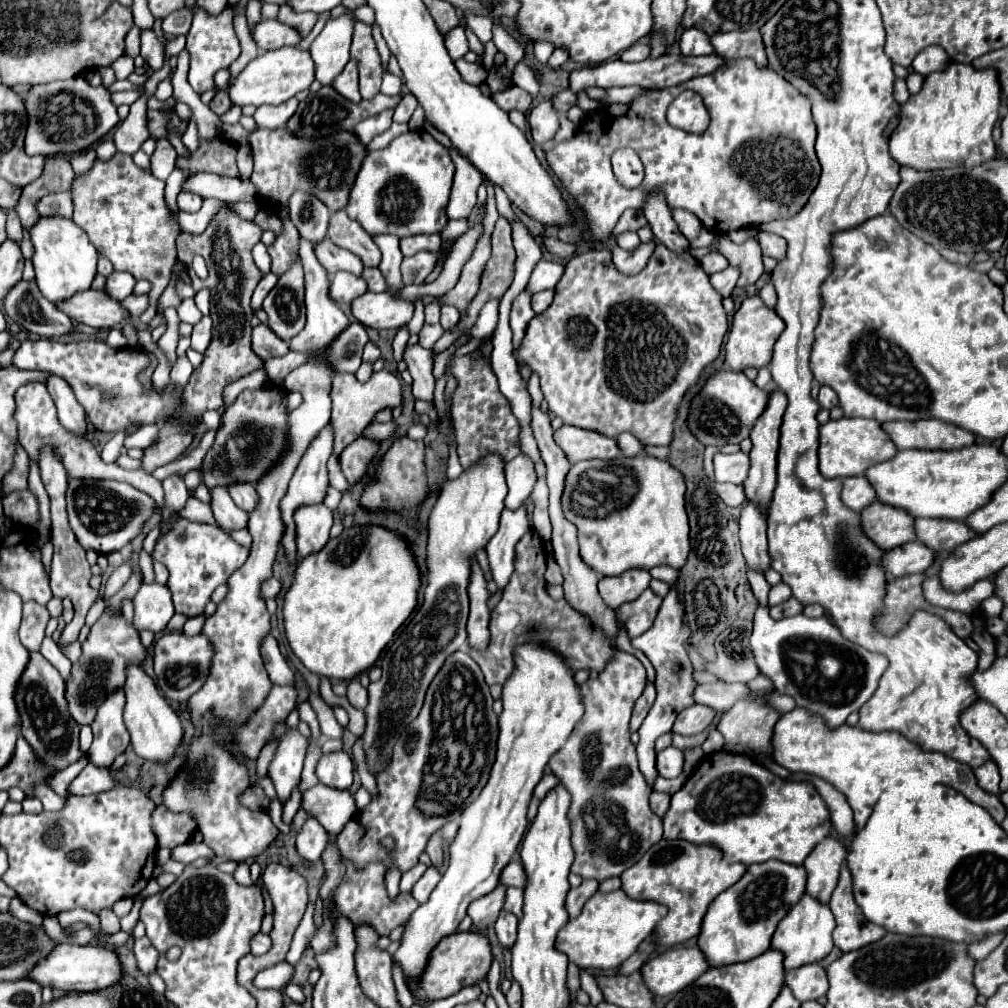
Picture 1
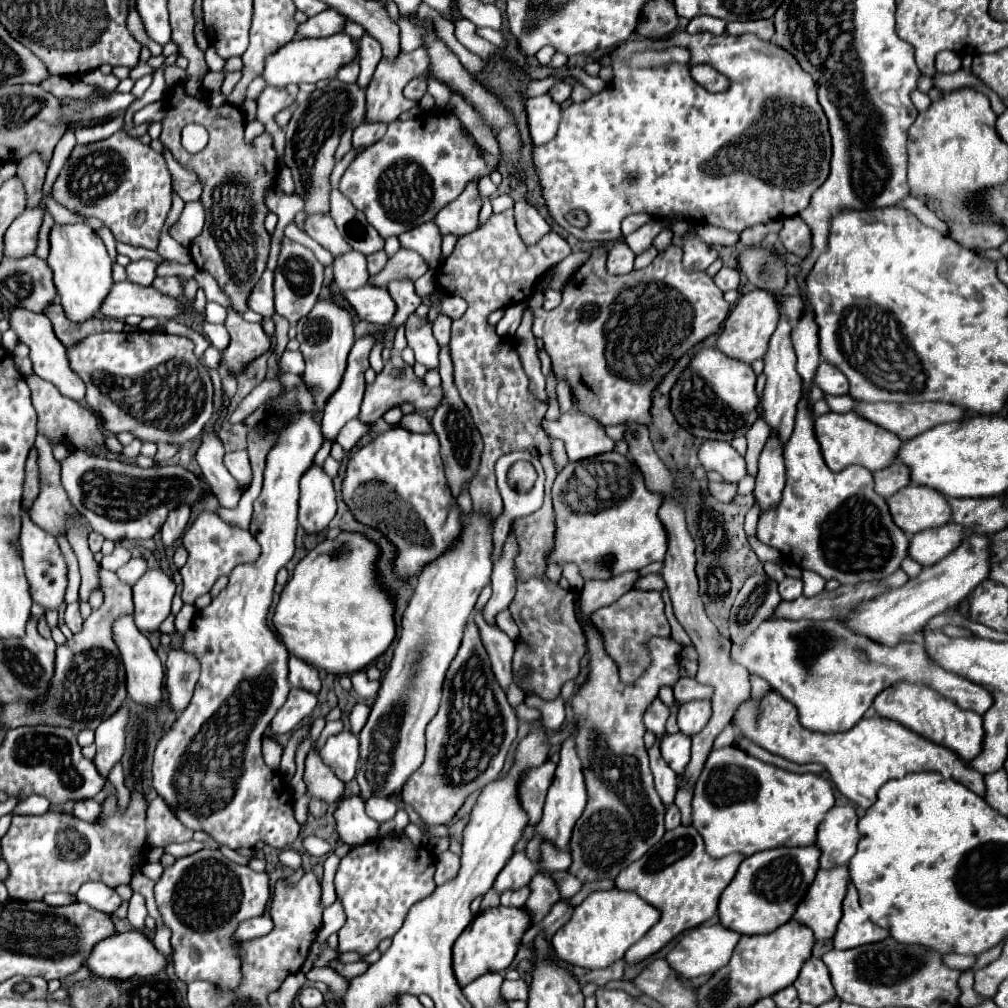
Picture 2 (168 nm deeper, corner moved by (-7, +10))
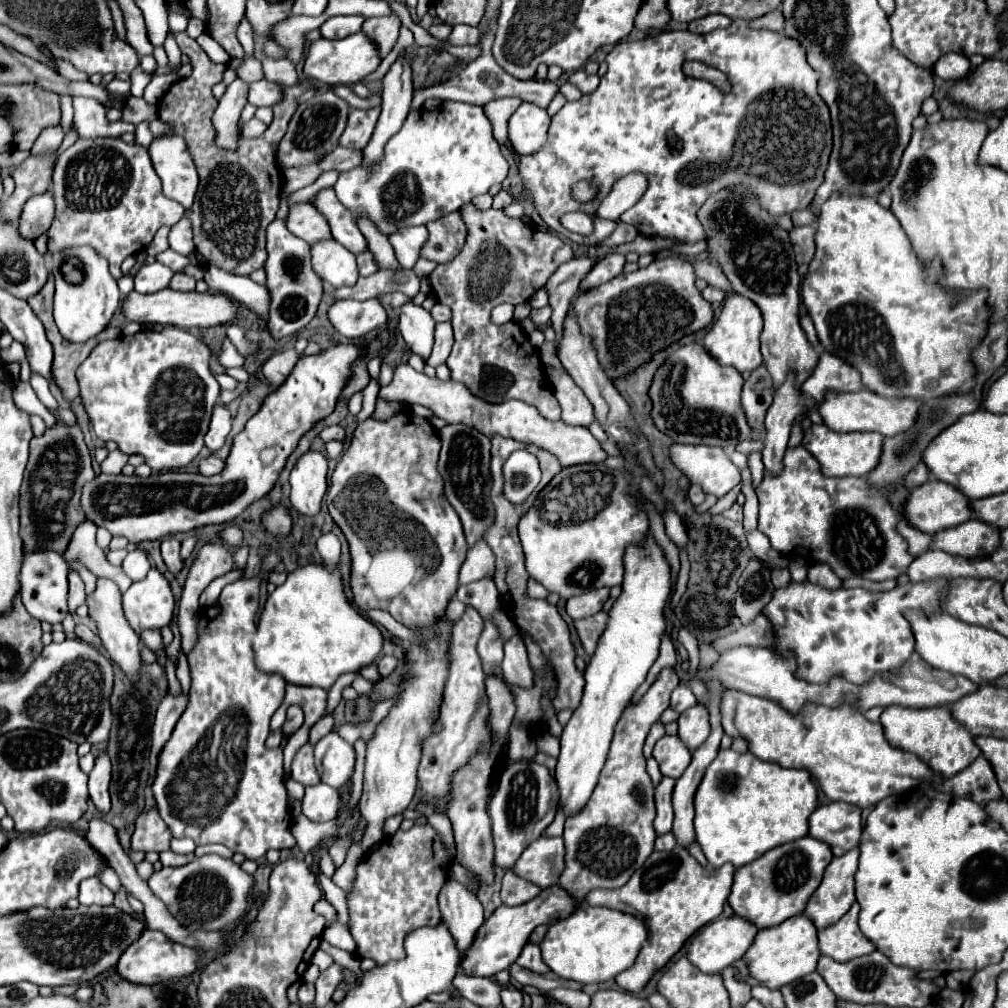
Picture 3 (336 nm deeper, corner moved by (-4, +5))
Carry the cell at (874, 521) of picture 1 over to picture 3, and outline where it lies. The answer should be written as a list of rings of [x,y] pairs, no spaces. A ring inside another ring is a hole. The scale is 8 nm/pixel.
[[[926,481],[908,495],[904,515],[914,527],[936,533],[972,519],[968,497],[944,481]]]

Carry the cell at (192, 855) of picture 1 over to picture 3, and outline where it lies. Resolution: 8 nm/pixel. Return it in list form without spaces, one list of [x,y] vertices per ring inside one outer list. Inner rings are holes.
[[[164,851],[160,853],[160,863],[166,867],[180,867],[180,865],[188,865],[190,861],[194,861],[194,855],[176,855],[172,851]]]

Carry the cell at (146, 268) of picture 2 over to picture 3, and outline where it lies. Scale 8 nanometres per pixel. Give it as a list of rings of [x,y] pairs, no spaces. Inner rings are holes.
[[[152,263],[146,265],[138,271],[138,275],[134,277],[134,287],[138,293],[150,295],[156,291],[162,291],[170,285],[170,279],[174,277],[174,271],[162,263]]]

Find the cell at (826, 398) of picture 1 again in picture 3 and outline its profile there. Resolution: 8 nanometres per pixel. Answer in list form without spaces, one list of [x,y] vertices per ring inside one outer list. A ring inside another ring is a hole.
[[[822,353],[818,359],[818,365],[814,367],[814,373],[804,381],[802,393],[808,397],[814,397],[818,401],[824,399],[824,391],[860,391],[862,379],[856,367],[850,363],[834,357],[832,353]]]

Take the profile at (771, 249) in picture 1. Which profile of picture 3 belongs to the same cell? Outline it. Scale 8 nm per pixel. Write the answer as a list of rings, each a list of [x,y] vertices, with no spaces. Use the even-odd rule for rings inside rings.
[[[794,227],[790,231],[790,239],[794,243],[794,253],[796,253],[796,263],[810,263],[816,251],[814,245],[814,227]]]

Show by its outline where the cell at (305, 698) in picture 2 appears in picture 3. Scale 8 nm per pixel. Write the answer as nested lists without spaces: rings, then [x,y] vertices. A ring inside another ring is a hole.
[[[290,705],[288,707],[288,715],[286,715],[286,723],[282,725],[282,731],[284,735],[292,735],[294,731],[298,731],[304,723],[304,713],[298,705]]]

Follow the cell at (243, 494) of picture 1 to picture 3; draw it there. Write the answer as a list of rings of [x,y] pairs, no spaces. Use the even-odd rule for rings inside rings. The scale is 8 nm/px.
[[[210,455],[210,457],[200,461],[200,473],[202,475],[216,475],[216,473],[222,471],[222,467],[224,467],[224,461],[214,457],[214,455]]]

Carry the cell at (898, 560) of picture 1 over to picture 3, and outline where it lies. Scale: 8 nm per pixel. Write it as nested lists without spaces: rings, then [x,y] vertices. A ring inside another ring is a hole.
[[[970,519],[954,529],[944,529],[934,535],[932,547],[950,551],[950,555],[990,555],[1000,545],[1000,529],[996,531],[990,523]]]

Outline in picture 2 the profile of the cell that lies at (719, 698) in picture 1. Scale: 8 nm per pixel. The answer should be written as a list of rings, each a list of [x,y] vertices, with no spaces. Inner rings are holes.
[[[679,678],[677,684],[673,686],[675,698],[679,702],[689,702],[689,700],[701,700],[701,698],[711,698],[713,688],[707,684],[699,684],[695,678]]]

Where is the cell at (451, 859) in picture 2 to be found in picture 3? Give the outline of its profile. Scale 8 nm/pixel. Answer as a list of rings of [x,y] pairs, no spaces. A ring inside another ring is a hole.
[[[448,879],[440,891],[440,911],[442,923],[446,923],[450,935],[456,941],[460,959],[470,949],[480,925],[484,923],[482,905],[474,893],[470,893],[456,879]]]

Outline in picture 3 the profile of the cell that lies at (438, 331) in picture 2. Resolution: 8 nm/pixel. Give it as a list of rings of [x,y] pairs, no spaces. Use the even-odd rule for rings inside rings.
[[[436,323],[436,333],[434,333],[434,349],[432,355],[428,357],[428,365],[438,367],[446,363],[450,349],[452,349],[452,325],[450,323]]]

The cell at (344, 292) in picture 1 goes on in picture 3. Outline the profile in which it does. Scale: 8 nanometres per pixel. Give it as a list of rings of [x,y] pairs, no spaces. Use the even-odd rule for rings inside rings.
[[[334,239],[318,241],[310,247],[312,255],[312,269],[318,273],[320,279],[328,281],[332,287],[354,285],[358,279],[356,255],[346,251]]]

